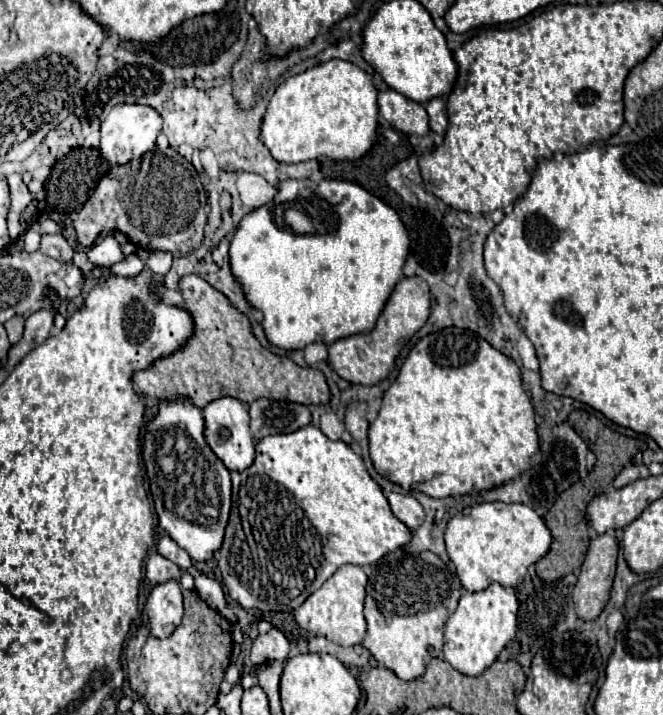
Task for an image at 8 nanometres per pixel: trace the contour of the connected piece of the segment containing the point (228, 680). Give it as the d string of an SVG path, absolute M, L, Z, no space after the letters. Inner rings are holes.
M231 664L231 666L227 668L227 672L225 672L223 682L221 682L221 692L227 694L227 692L239 682L239 678L241 678L241 670L239 670L235 664Z

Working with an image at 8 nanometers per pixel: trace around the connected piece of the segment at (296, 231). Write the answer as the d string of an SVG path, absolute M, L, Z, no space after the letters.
M285 180L279 184L279 194L269 204L253 210L251 214L247 214L241 220L241 224L233 236L229 256L231 256L231 270L241 280L249 302L263 312L263 328L265 328L269 342L283 350L303 350L305 346L309 346L313 342L333 344L339 338L371 332L389 294L393 292L395 284L403 278L403 266L405 266L405 260L409 254L409 244L411 244L411 240L409 240L407 228L403 226L397 212L391 206L387 206L385 202L381 202L379 198L375 198L373 194L369 194L359 184L345 182L345 180L323 180L319 184L315 184L311 180Z

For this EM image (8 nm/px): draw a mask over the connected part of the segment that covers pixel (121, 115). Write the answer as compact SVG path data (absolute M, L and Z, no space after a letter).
M117 104L109 116L101 122L101 154L107 162L125 164L133 158L141 158L155 146L157 134L161 132L163 118L155 112L155 108L147 108L143 104Z

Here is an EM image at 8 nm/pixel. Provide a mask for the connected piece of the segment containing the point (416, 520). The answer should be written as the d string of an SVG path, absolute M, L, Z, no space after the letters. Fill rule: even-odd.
M391 492L387 496L389 504L391 504L391 510L393 514L405 522L411 530L417 530L423 520L425 520L425 512L423 512L423 506L409 494L397 494L397 492Z

